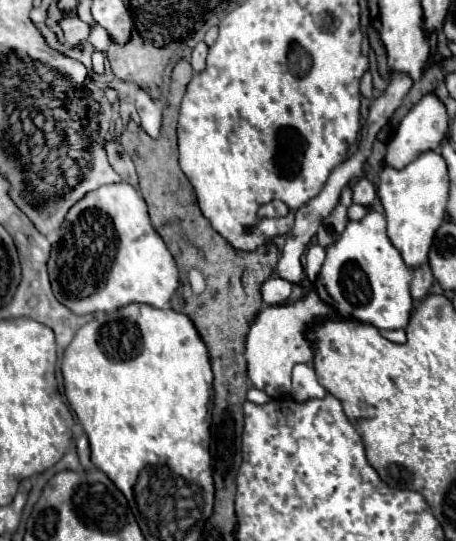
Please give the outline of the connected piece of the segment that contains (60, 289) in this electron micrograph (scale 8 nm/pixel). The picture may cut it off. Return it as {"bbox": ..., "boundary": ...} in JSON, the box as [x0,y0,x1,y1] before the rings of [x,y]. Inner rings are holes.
{"bbox":[48,181,180,313],"boundary":[[[122,181],[114,185],[102,185],[96,191],[90,191],[68,211],[62,227],[62,239],[58,241],[58,245],[54,245],[48,259],[48,275],[54,297],[72,313],[110,313],[130,303],[148,303],[158,309],[166,309],[170,305],[170,299],[180,285],[178,267],[174,263],[174,257],[166,249],[162,237],[150,225],[146,201],[132,185]]]}

